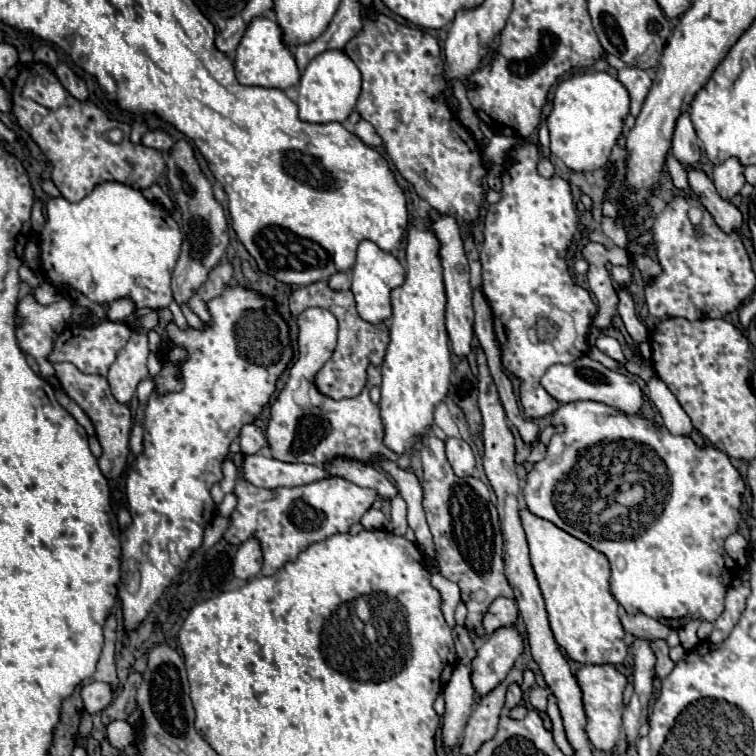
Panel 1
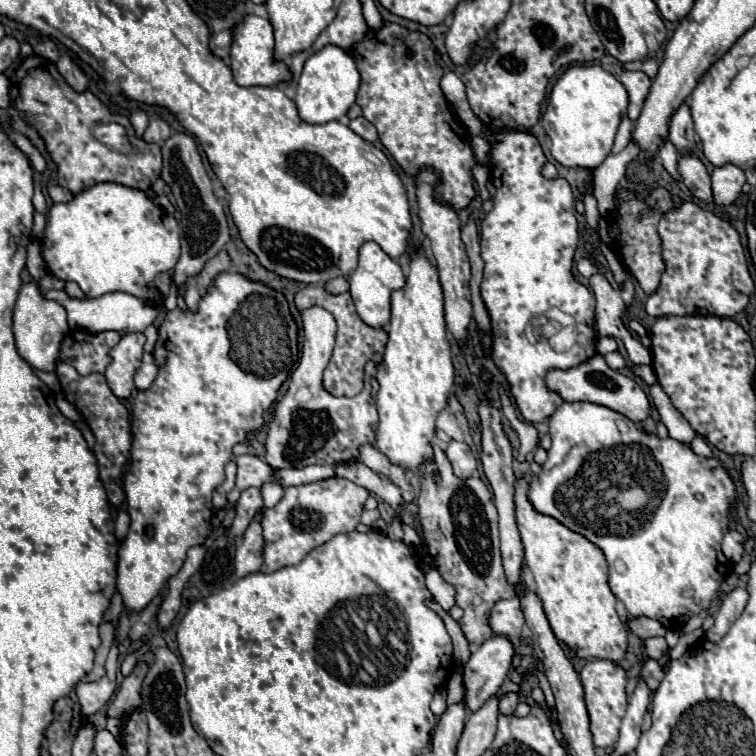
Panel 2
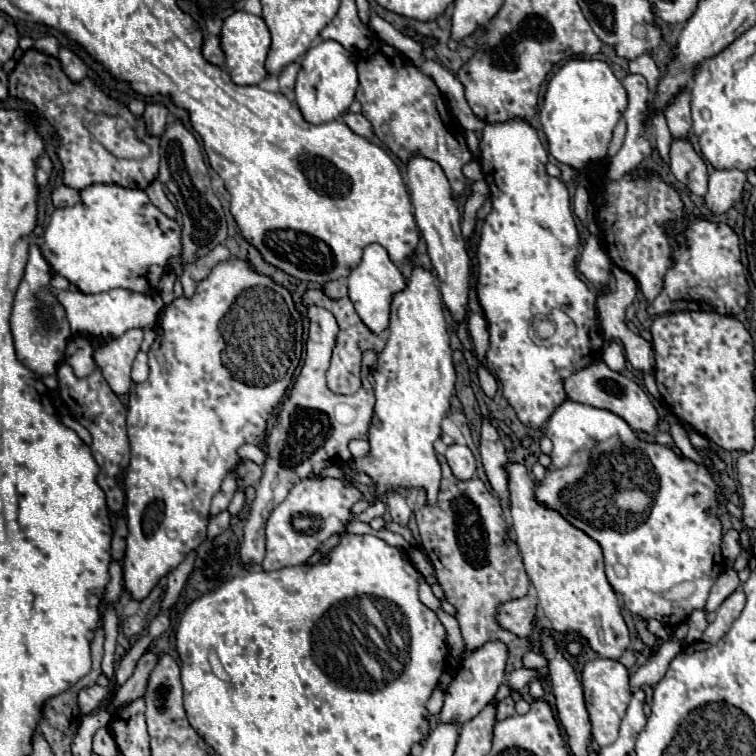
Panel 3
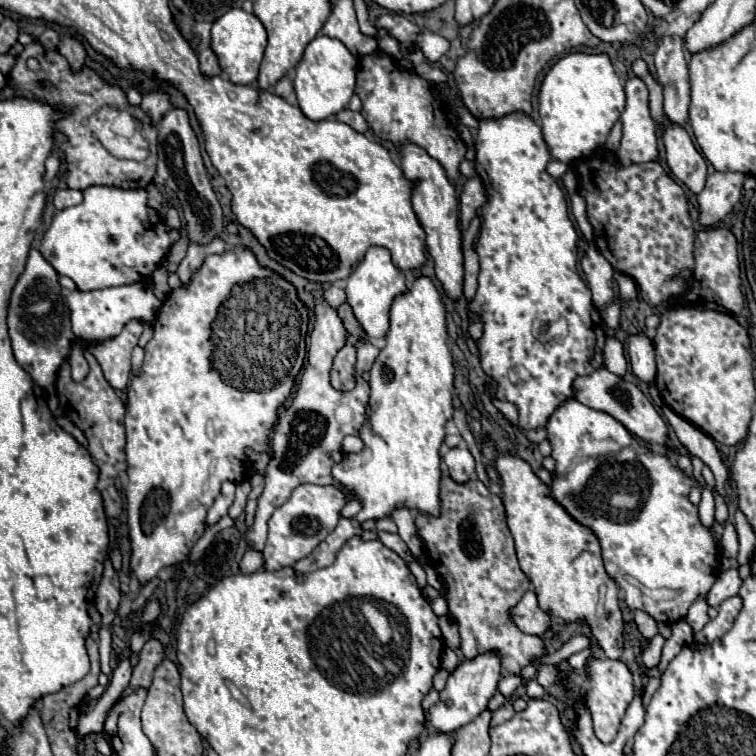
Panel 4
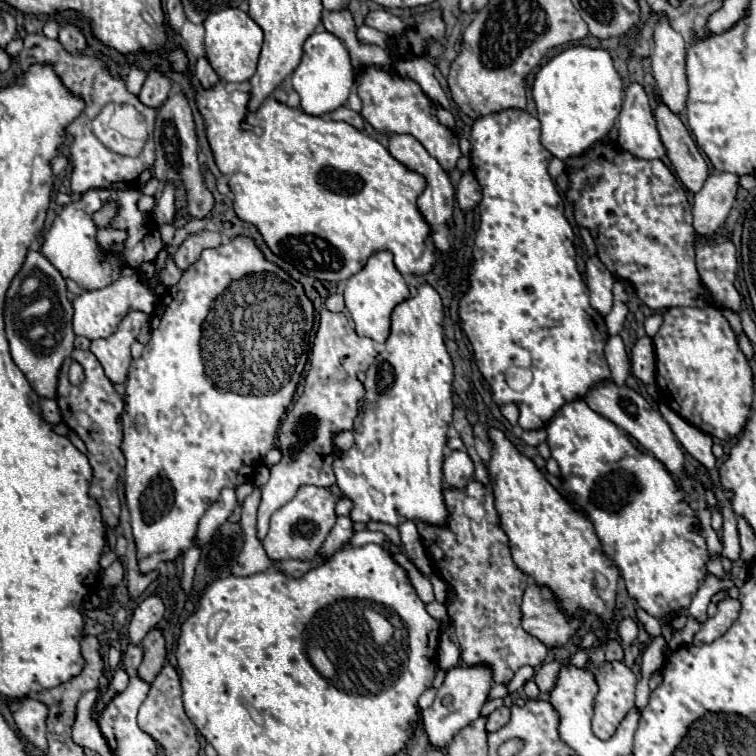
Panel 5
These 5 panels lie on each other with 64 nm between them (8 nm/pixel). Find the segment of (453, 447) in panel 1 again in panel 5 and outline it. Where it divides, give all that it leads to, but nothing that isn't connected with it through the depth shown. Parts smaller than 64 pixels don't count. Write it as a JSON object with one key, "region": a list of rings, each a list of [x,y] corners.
{"region":[[[450,452],[444,460],[444,476],[452,488],[464,488],[474,472],[474,464],[466,452]]]}

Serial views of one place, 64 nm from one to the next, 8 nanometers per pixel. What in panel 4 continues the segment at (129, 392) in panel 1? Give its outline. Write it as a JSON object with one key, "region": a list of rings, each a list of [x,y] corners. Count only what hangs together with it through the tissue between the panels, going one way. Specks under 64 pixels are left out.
{"region":[[[130,320],[124,330],[104,342],[90,344],[90,352],[102,366],[102,372],[106,380],[116,390],[124,390],[130,380],[130,354],[132,348],[138,344],[138,338],[142,334],[142,320]]]}

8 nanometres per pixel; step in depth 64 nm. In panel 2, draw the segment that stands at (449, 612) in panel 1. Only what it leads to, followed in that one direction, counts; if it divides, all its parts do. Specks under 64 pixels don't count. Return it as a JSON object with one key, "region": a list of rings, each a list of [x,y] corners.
{"region":[[[436,568],[426,574],[426,586],[428,586],[430,594],[434,596],[434,600],[436,600],[444,610],[450,610],[450,608],[454,606],[454,594],[456,594],[456,592],[454,592],[454,588],[452,588],[448,582],[444,582],[444,580],[440,578],[440,574],[438,574]]]}

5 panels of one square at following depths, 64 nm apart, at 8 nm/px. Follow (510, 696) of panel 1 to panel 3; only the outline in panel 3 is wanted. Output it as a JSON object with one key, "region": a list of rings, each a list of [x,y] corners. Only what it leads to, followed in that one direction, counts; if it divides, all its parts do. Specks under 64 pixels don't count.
{"region":[[[510,696],[496,704],[496,720],[504,720],[504,718],[510,718],[514,714],[516,714],[514,712],[514,700]]]}

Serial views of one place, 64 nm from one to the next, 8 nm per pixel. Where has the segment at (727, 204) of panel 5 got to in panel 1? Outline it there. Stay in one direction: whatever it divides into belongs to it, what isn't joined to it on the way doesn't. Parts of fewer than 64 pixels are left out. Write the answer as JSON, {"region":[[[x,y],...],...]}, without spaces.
{"region":[[[728,158],[724,164],[714,166],[714,186],[724,200],[732,200],[744,186],[744,166],[736,158]]]}

